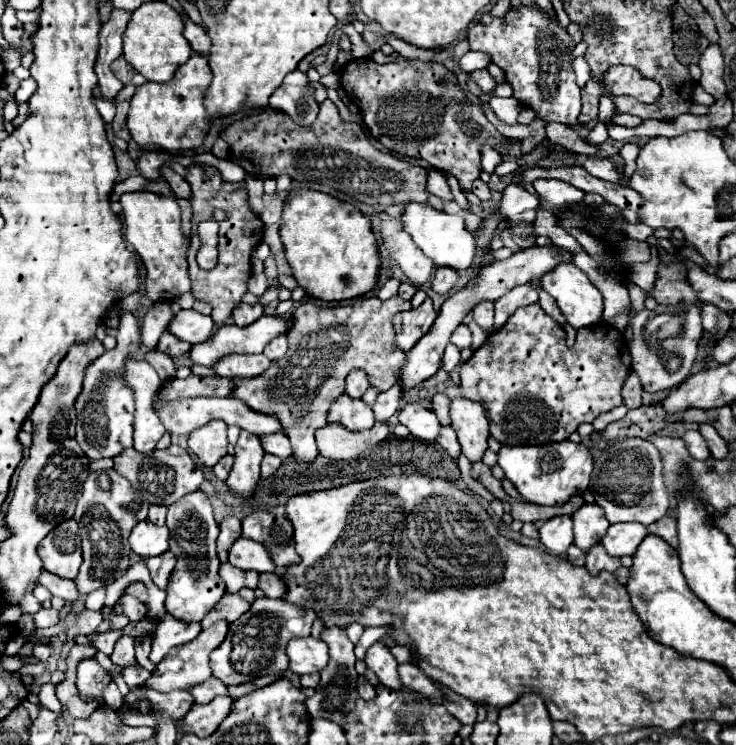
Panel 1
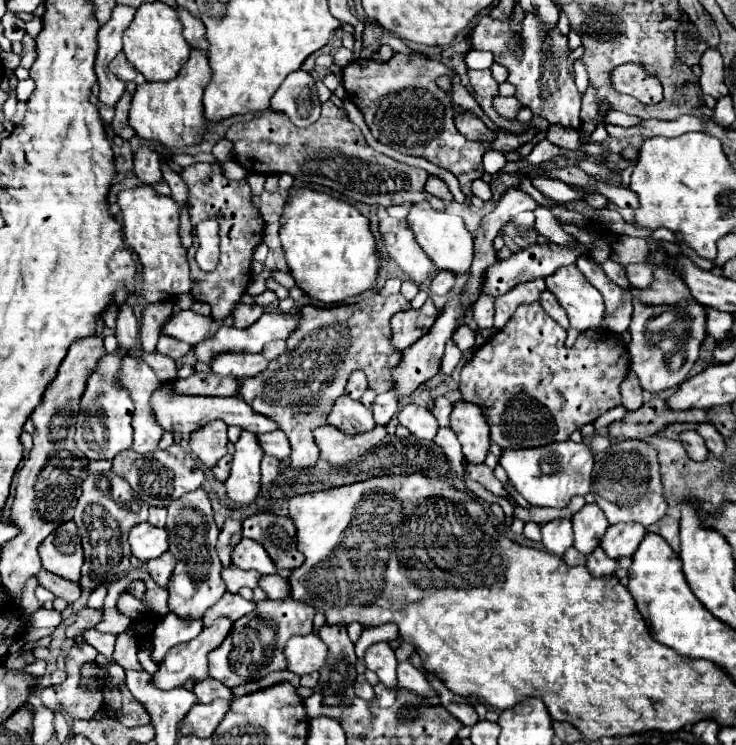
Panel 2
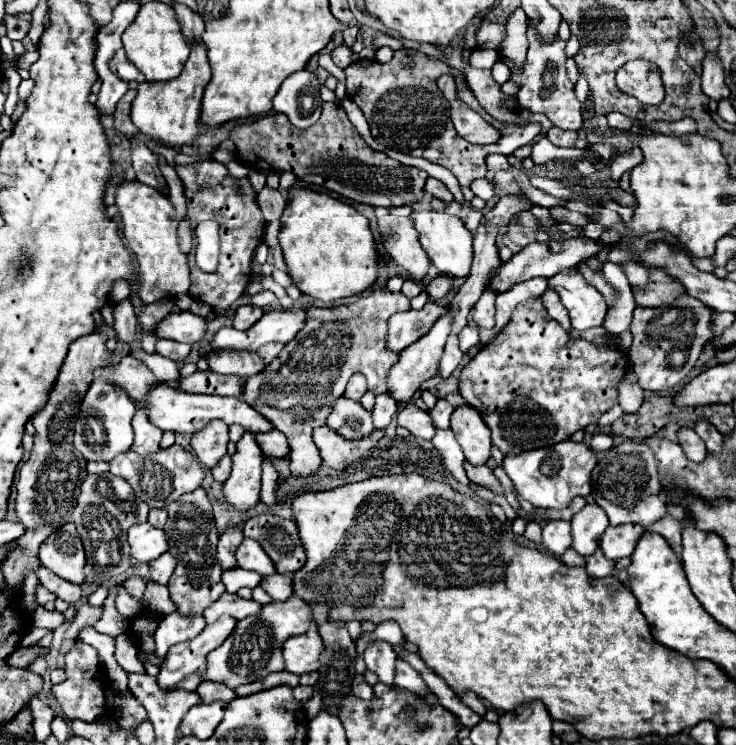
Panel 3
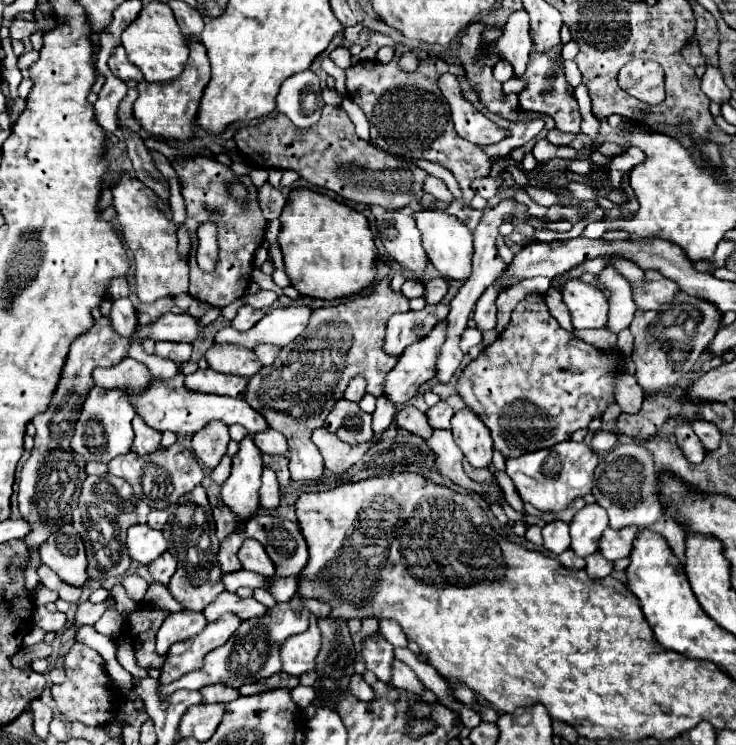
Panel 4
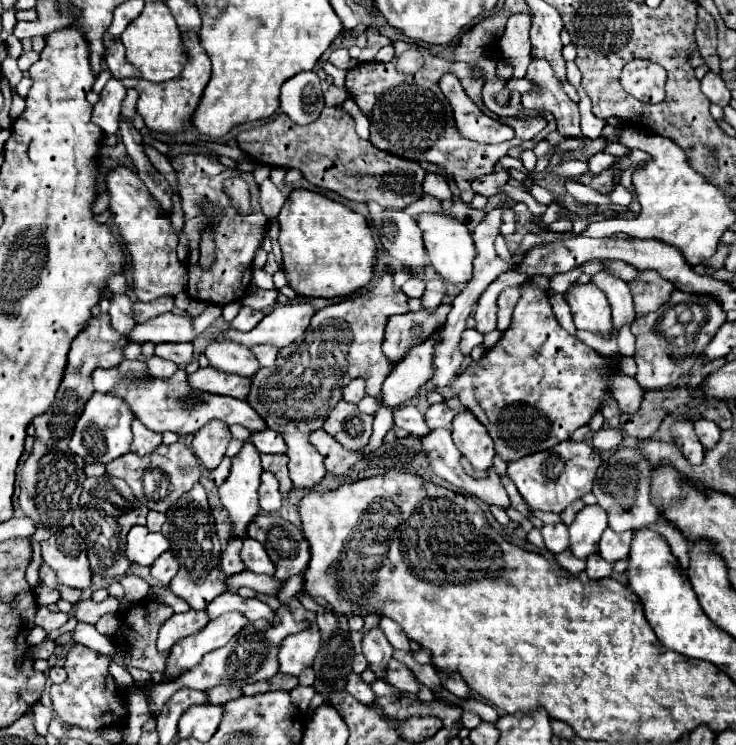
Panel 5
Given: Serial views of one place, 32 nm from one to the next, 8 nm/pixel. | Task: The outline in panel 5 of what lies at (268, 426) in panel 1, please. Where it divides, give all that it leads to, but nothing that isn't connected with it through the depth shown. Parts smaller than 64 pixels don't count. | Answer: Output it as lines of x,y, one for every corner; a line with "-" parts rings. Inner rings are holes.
178,370
168,380
150,378
150,380
142,382
142,384
120,382
112,392
116,392
118,396
122,396
128,402
128,406
132,408
134,416
144,426
152,428
158,434
164,434
166,430
176,432
180,436
196,434
210,420
222,420
228,426
242,424
250,432
260,432
260,430
266,428
264,418
256,410
252,410
246,400
236,400
232,396
216,396
216,394
208,394
208,392
196,392
188,384
184,384
184,376
186,376
186,372

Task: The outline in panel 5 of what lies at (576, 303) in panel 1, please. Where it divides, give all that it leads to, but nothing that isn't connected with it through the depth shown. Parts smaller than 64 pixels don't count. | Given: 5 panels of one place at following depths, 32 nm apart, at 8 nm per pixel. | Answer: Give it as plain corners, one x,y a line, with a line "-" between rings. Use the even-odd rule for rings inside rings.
592,282
570,284
564,298
570,304
576,328
592,332
612,332
610,304
606,300
606,294

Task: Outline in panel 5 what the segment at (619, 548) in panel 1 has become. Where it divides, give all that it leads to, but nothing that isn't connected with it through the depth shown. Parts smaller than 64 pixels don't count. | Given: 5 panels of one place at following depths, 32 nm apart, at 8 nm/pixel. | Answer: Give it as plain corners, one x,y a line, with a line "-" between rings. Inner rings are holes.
606,528
600,538
600,556
604,556
604,560
608,562
626,558
630,552
632,536
634,532
612,532
610,528

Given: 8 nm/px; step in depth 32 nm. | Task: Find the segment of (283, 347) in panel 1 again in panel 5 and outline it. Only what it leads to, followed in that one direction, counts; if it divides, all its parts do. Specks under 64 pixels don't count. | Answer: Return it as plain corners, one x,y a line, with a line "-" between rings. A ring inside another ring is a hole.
268,344
256,345
252,348
252,352
254,352
254,356
258,358
258,362
262,366
272,366
276,356
278,356
278,348
276,346
268,346

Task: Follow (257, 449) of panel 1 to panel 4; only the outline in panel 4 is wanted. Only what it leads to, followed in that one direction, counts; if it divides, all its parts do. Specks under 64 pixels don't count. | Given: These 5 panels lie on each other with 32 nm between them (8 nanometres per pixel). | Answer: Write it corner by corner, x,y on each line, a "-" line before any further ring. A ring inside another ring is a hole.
252,436
240,442
240,450
232,456
232,474
222,484
222,500
242,520
258,508
258,490
262,476
262,452
256,448

